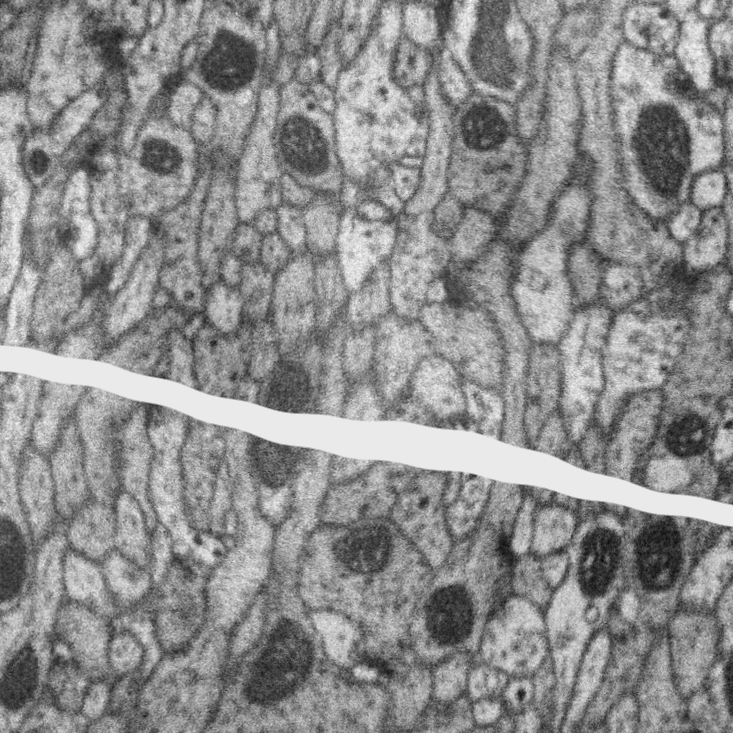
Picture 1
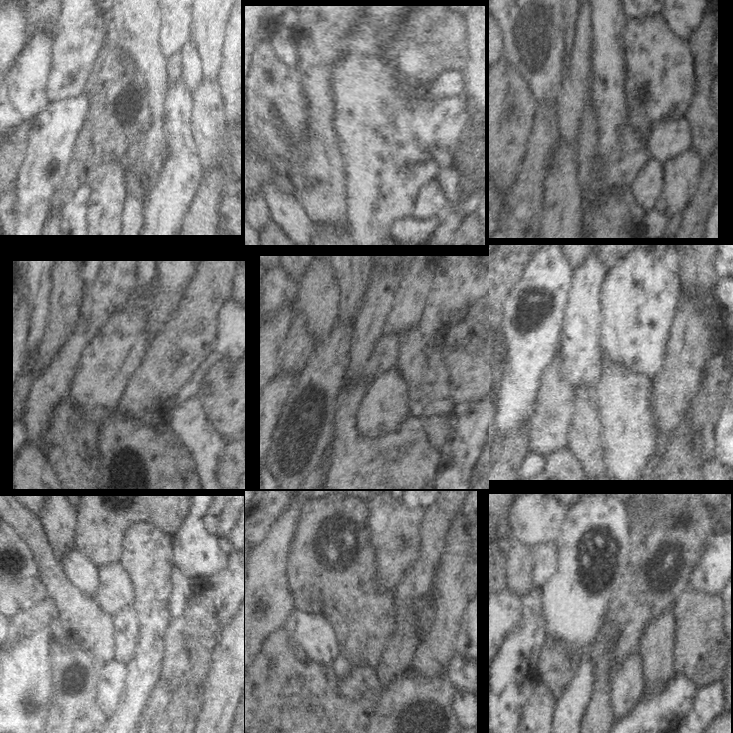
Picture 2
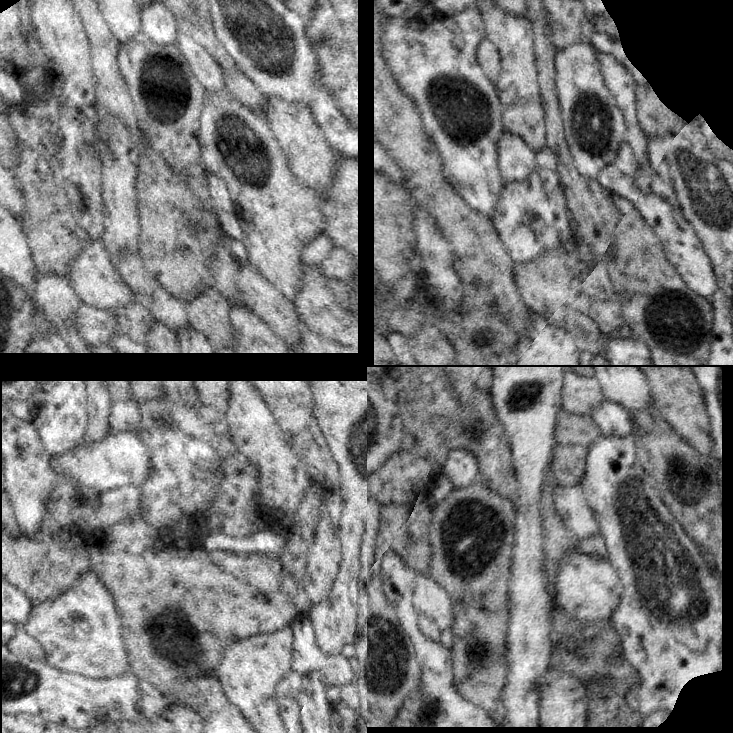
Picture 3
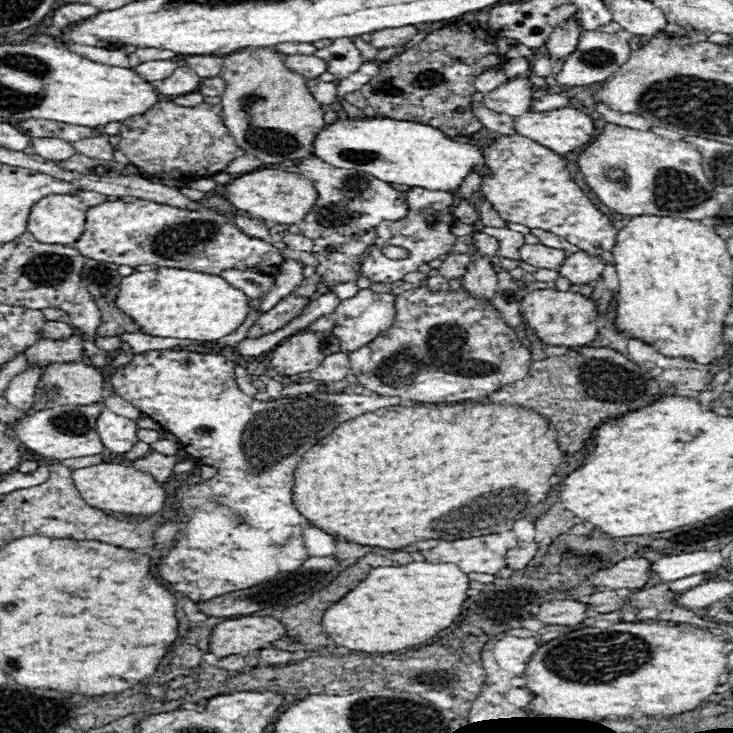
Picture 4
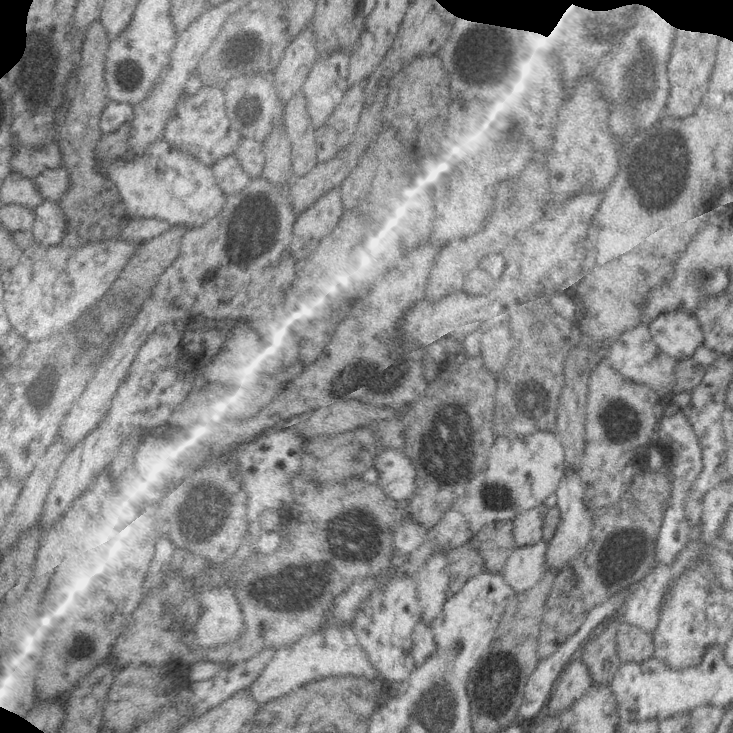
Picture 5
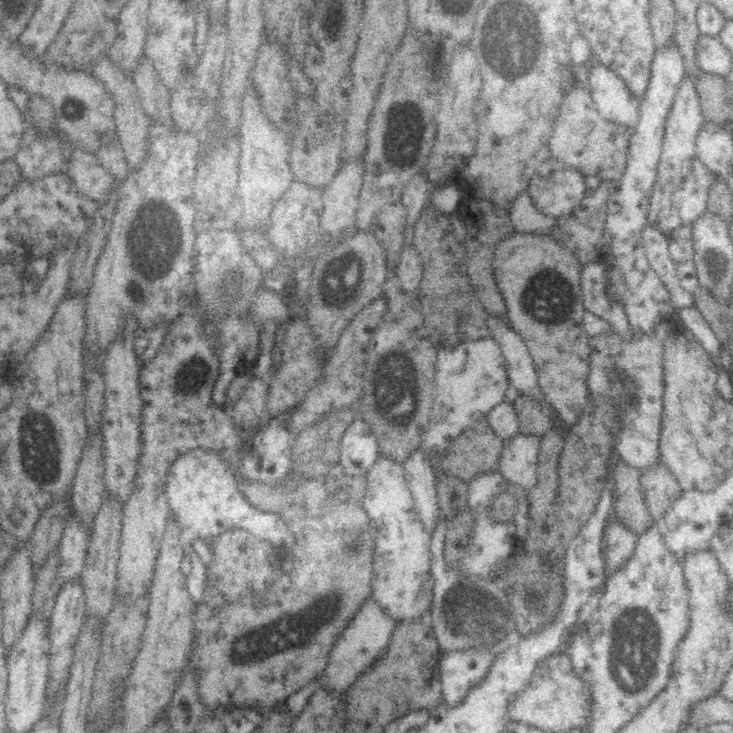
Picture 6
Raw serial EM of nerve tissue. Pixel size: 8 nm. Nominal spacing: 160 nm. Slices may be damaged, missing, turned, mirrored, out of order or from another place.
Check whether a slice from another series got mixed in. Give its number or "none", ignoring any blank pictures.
4

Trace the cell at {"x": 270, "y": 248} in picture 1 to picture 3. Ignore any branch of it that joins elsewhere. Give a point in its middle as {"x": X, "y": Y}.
{"x": 134, "y": 320}

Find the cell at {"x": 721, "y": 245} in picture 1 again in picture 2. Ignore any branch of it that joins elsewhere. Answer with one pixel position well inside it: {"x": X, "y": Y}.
{"x": 681, "y": 175}

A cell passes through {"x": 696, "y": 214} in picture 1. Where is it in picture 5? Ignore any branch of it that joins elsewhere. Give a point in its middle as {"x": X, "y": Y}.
{"x": 679, "y": 335}

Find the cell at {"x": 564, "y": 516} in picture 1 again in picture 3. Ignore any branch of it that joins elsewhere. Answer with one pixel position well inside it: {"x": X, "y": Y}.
{"x": 583, "y": 395}

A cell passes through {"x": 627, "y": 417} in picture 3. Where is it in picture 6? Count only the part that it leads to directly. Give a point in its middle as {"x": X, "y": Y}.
{"x": 519, "y": 463}

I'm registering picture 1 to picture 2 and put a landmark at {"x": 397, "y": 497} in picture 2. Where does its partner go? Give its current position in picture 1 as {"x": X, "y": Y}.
{"x": 430, "y": 512}

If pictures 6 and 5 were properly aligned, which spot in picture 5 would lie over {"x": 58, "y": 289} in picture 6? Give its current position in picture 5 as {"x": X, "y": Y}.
{"x": 146, "y": 239}

